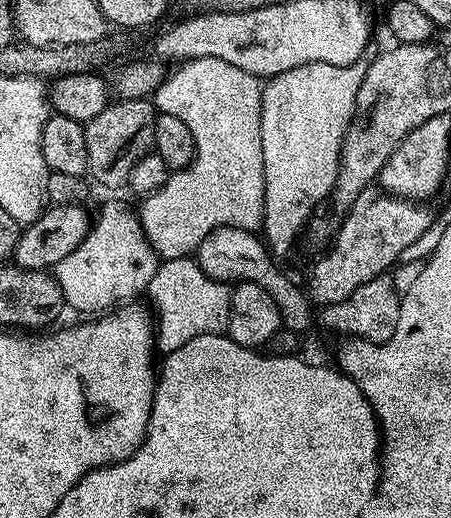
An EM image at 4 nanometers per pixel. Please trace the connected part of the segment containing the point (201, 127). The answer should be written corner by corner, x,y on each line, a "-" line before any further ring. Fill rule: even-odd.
175,67
156,87
153,104
159,113
174,115
193,135
195,158
185,169
176,169
159,189
144,196
137,205
139,222
155,256
163,261
191,257
203,238
215,229
243,229
258,234
263,227
265,171
261,155
261,81
251,74
230,67

